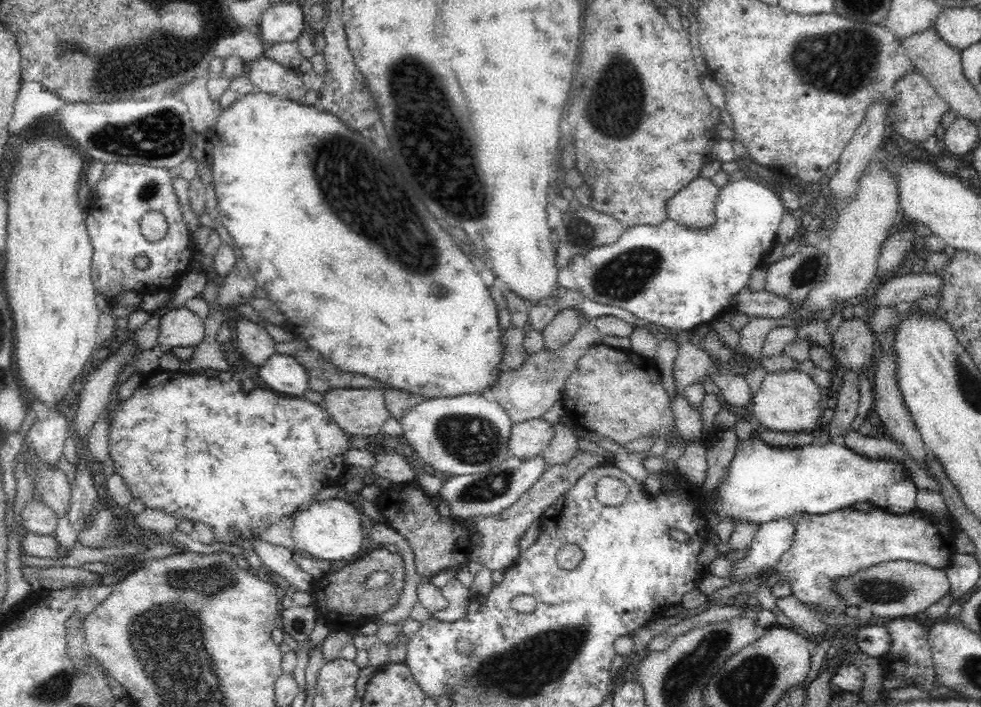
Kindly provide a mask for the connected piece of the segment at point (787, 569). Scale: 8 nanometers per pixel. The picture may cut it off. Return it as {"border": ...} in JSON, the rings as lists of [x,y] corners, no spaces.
{"border":[[[840,509],[823,515],[802,515],[796,520],[790,548],[781,556],[774,570],[792,587],[792,595],[801,603],[819,606],[821,610],[843,614],[844,601],[836,599],[831,583],[881,562],[910,561],[934,569],[944,569],[953,555],[956,531],[953,518],[941,513],[916,510],[905,515],[884,510],[864,513]]]}

